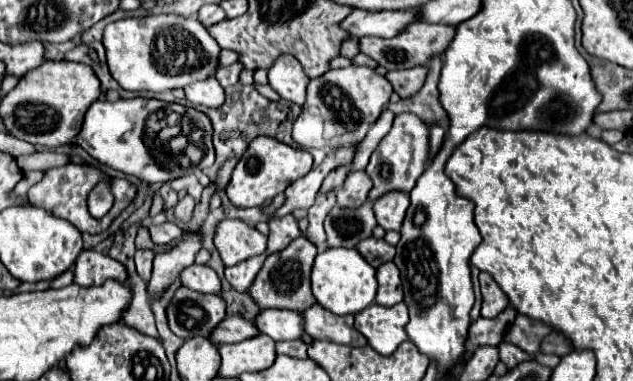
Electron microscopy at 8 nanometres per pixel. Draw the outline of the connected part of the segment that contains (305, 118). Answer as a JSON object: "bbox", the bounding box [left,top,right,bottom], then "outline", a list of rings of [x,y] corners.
{"bbox":[293,66,393,148],"outline":[[[349,66],[313,78],[307,88],[307,102],[293,124],[293,140],[303,148],[341,148],[363,140],[371,124],[383,112],[393,94],[391,82],[367,66]]]}

